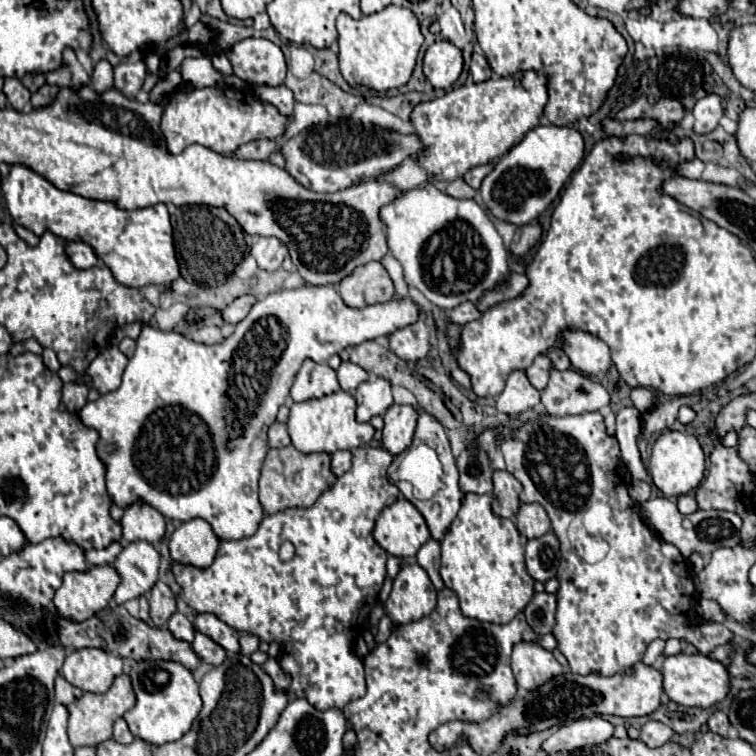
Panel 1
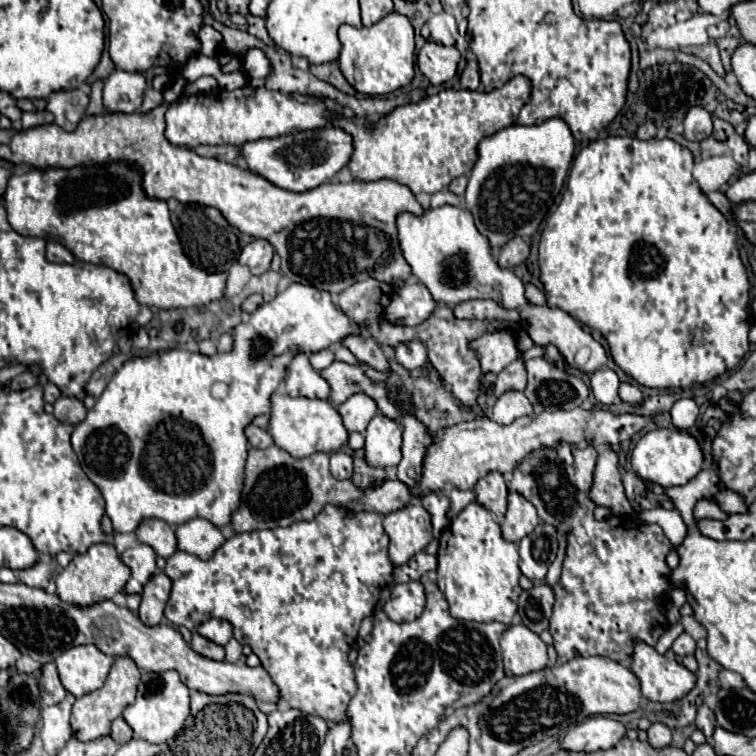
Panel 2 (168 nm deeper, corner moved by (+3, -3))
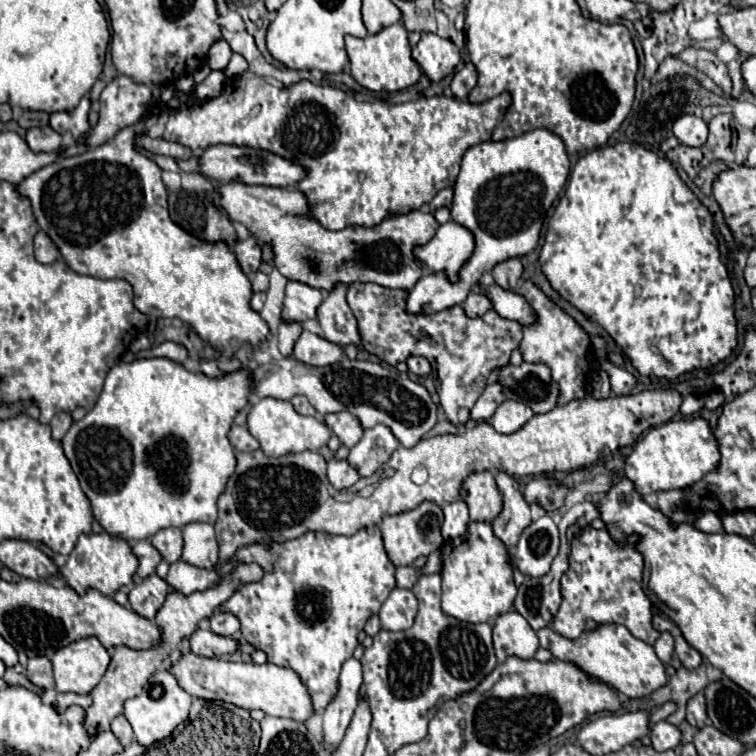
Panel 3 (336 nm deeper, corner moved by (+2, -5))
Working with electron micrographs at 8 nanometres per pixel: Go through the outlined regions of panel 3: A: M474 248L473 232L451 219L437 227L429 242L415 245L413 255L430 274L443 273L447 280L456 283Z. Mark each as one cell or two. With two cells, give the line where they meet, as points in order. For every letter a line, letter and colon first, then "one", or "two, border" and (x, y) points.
A: one

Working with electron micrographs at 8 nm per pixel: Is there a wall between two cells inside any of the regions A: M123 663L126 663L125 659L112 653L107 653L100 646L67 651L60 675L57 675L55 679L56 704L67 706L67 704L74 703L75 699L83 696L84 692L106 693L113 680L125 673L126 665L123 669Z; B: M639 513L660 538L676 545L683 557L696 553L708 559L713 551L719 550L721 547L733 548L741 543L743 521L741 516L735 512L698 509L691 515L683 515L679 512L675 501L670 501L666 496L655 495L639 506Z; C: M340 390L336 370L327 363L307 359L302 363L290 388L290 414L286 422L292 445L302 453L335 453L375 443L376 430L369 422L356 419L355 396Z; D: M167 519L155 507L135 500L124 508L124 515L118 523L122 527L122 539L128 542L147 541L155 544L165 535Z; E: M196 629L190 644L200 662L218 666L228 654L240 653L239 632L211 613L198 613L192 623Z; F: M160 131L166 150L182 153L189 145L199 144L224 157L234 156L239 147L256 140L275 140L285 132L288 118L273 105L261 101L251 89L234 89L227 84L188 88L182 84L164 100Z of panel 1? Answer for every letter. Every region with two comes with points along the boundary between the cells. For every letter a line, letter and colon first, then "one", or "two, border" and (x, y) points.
A: two, border (60, 674), (74, 686), (84, 691)
B: one
C: two, border (339, 390), (325, 394), (322, 397), (309, 398), (301, 402), (291, 402)
D: one
E: two, border (196, 632), (202, 632), (212, 638), (227, 654)
F: one

